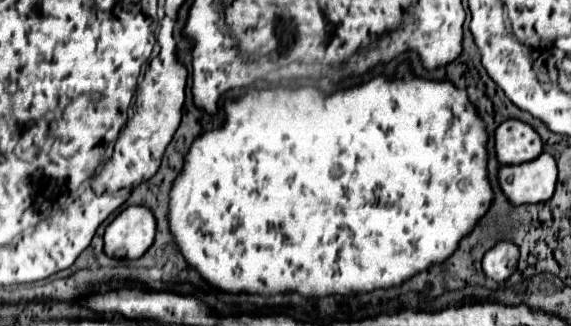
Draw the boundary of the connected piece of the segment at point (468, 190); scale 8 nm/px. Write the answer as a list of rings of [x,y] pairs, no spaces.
[[[411,64],[397,66],[395,78],[375,76],[359,86],[337,90],[327,96],[311,86],[301,88],[273,88],[273,90],[249,90],[241,98],[225,100],[223,124],[199,134],[189,152],[185,154],[183,170],[175,178],[169,192],[169,232],[173,244],[183,254],[189,268],[193,268],[209,286],[229,294],[289,294],[297,292],[303,298],[321,296],[353,296],[361,292],[387,290],[401,286],[405,280],[419,272],[429,270],[433,264],[443,264],[459,248],[459,242],[471,234],[479,220],[487,214],[493,202],[493,188],[487,172],[487,140],[489,132],[475,106],[469,102],[467,92],[453,86],[453,82],[425,80],[411,72]]]

